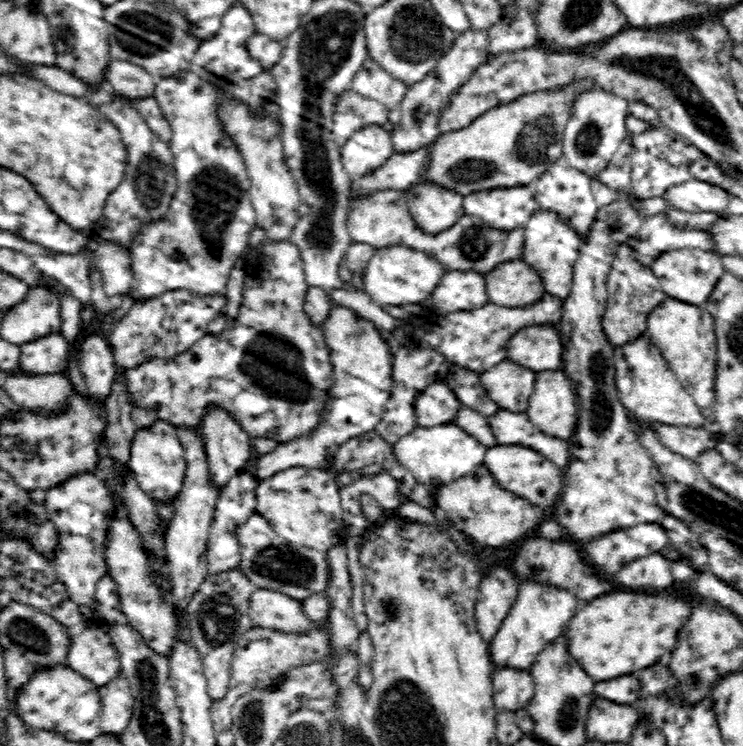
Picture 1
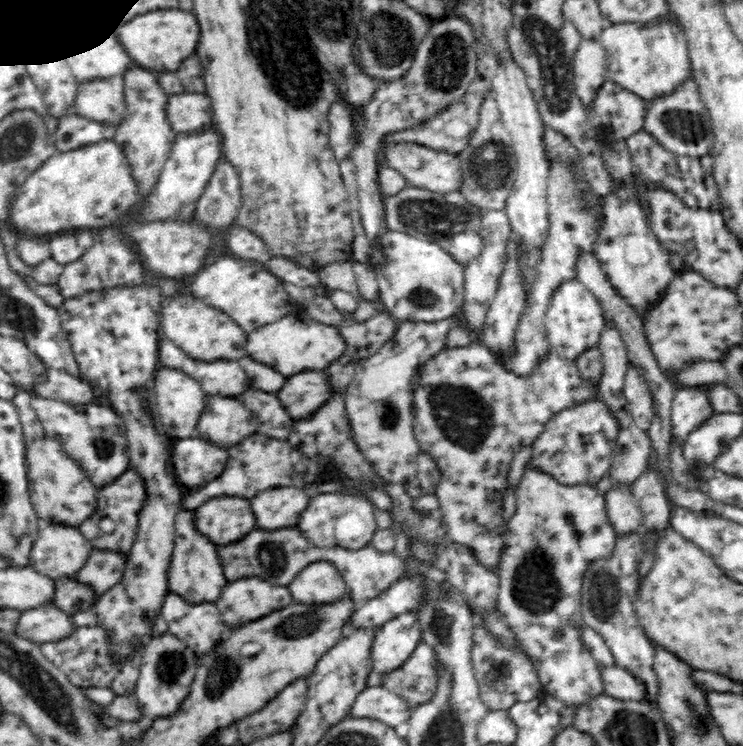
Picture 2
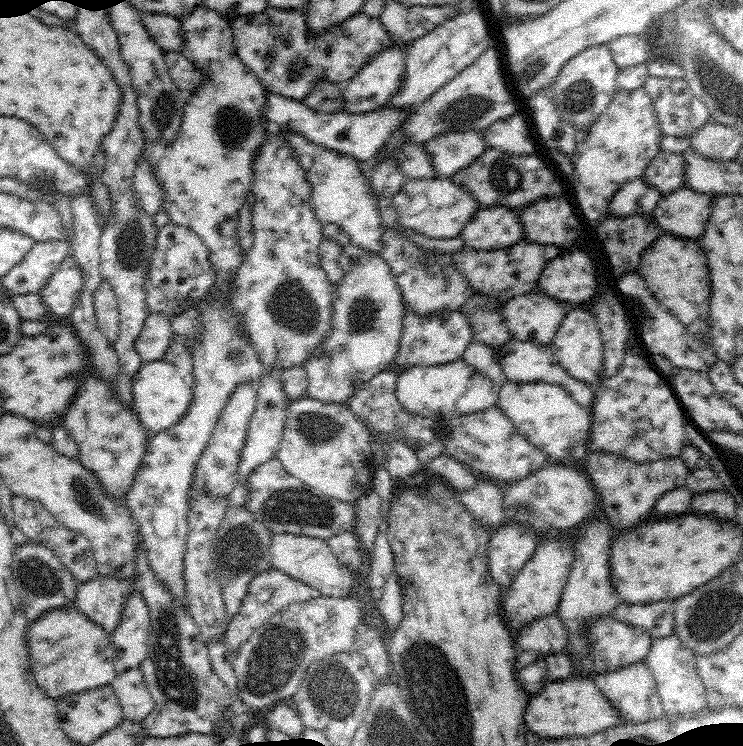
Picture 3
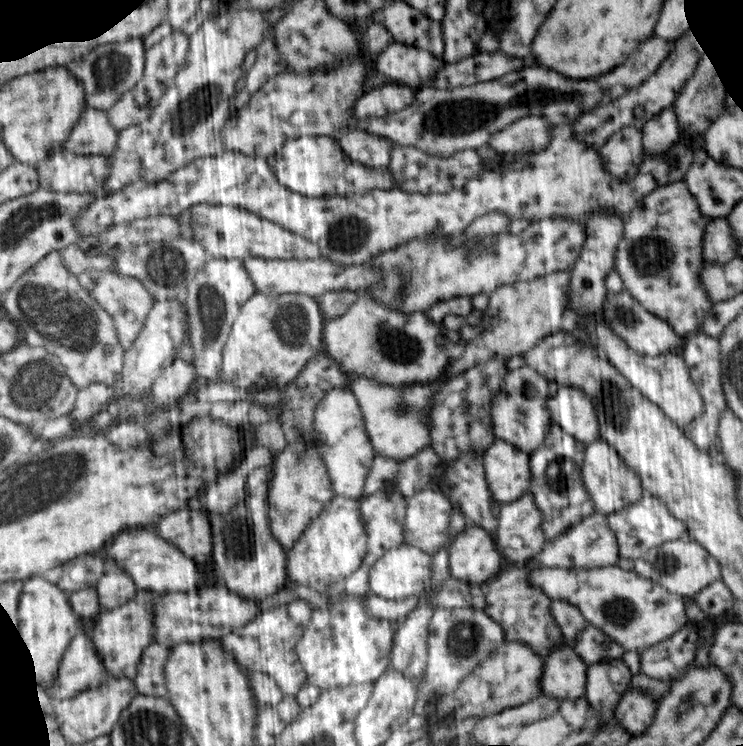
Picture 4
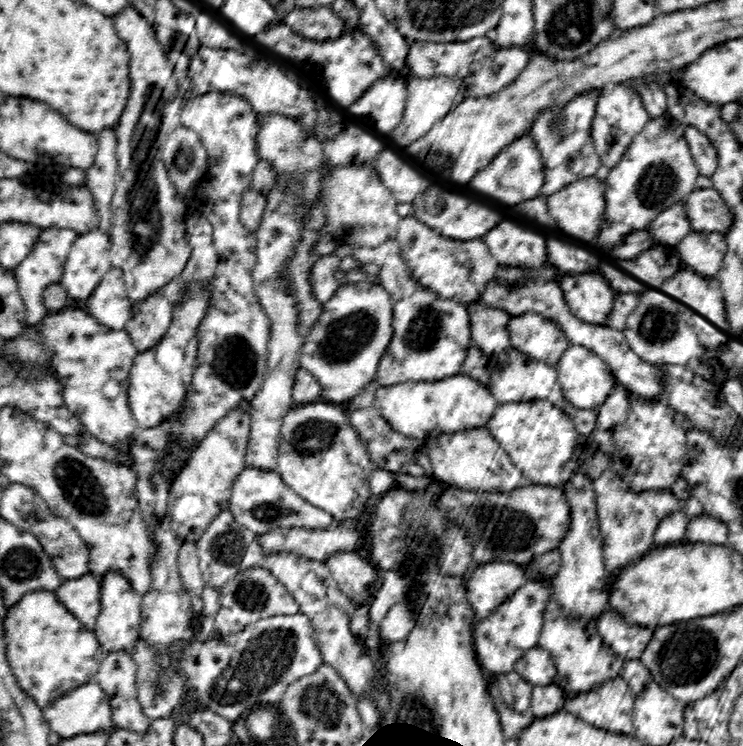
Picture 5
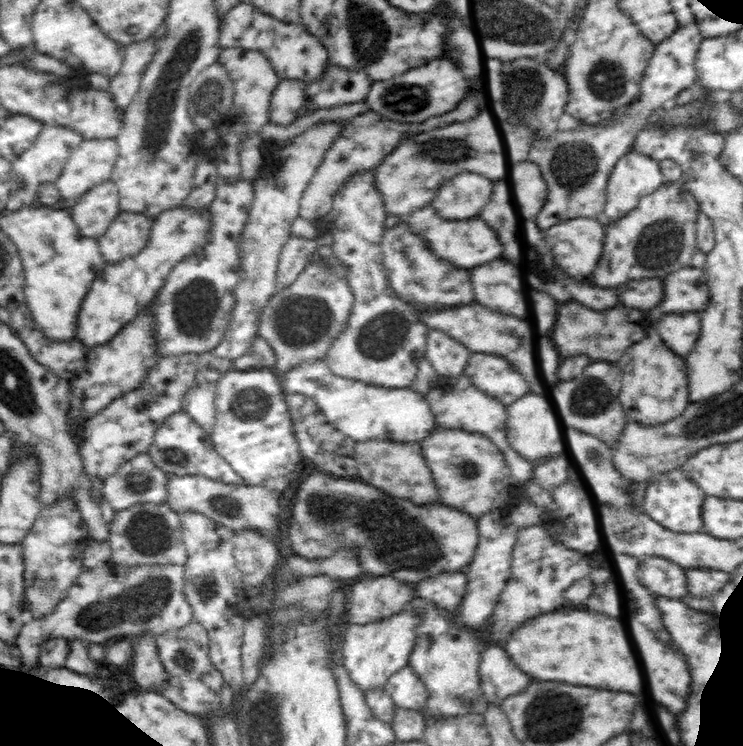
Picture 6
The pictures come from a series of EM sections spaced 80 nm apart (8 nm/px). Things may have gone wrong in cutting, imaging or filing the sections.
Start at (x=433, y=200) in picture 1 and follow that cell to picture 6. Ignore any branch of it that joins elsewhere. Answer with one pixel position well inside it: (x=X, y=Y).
(x=462, y=198)

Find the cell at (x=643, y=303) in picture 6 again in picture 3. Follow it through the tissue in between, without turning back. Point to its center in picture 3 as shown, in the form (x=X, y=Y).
(x=666, y=172)

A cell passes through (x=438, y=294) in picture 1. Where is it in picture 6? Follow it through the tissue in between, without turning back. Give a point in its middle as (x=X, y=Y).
(x=501, y=288)

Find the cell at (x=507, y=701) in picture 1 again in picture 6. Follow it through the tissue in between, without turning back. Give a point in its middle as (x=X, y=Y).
(x=407, y=691)

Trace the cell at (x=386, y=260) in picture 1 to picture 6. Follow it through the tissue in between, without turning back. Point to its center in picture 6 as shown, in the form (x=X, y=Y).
(x=468, y=245)

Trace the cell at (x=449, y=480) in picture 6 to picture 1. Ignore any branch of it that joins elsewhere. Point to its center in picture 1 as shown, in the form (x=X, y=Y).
(x=529, y=474)

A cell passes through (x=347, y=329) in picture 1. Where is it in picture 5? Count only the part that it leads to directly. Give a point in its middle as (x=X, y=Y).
(x=343, y=349)

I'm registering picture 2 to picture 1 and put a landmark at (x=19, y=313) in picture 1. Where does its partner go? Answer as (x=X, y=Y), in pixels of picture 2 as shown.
(x=721, y=445)

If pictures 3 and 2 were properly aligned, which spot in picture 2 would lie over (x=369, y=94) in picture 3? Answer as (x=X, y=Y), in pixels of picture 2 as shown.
(x=404, y=630)

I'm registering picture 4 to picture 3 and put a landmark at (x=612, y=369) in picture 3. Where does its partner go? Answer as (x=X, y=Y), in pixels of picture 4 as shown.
(x=387, y=604)

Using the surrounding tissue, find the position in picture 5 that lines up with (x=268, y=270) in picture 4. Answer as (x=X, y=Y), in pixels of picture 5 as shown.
(x=254, y=448)

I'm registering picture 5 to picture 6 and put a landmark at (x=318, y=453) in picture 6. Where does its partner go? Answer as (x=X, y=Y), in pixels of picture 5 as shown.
(x=392, y=468)

